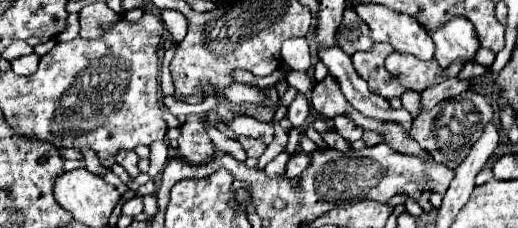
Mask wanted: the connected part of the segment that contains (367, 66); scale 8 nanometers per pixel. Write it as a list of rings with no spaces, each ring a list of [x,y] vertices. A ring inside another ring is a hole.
[[[375,43],[371,51],[365,53],[355,53],[353,55],[353,65],[359,71],[359,75],[367,81],[369,91],[377,93],[385,99],[391,97],[401,97],[407,89],[397,81],[397,77],[393,77],[385,67],[383,61],[387,55],[391,55],[395,49],[393,45],[387,43]]]

